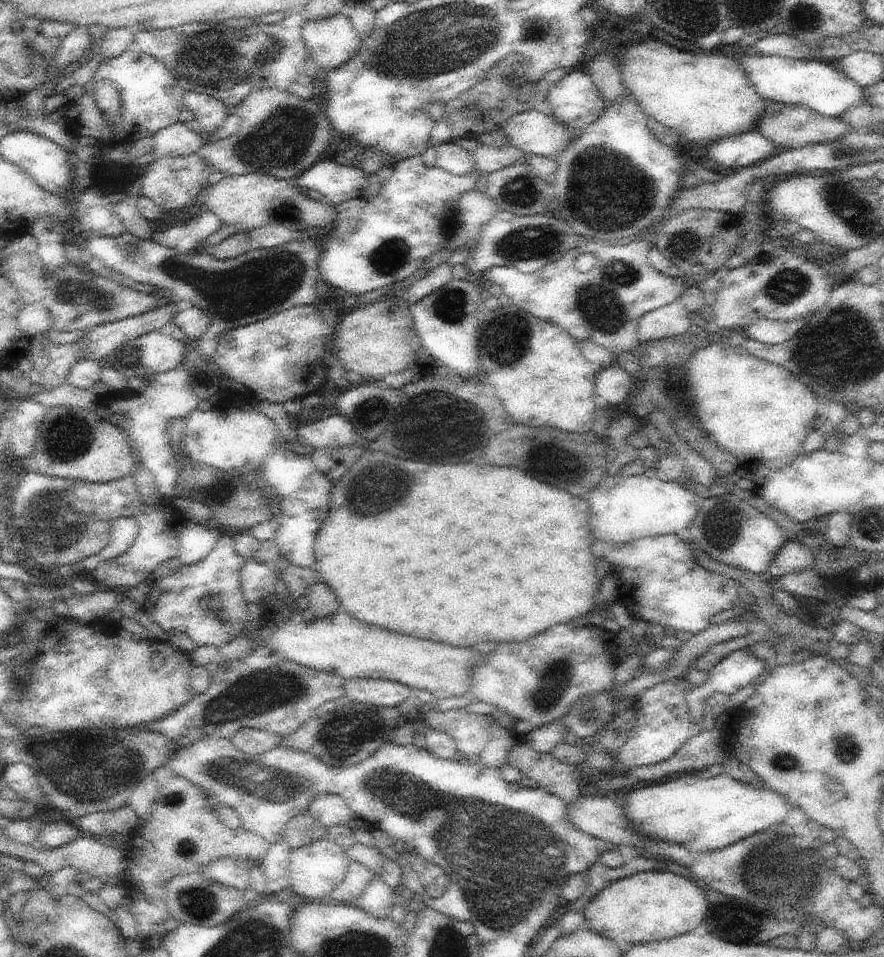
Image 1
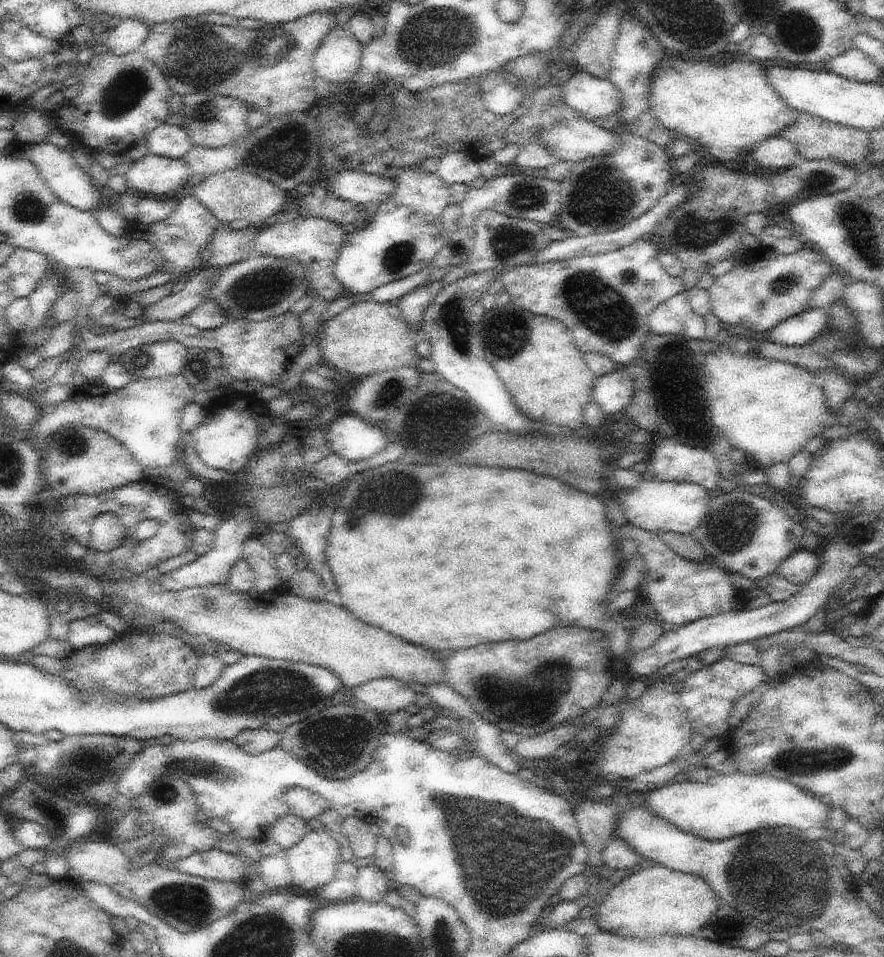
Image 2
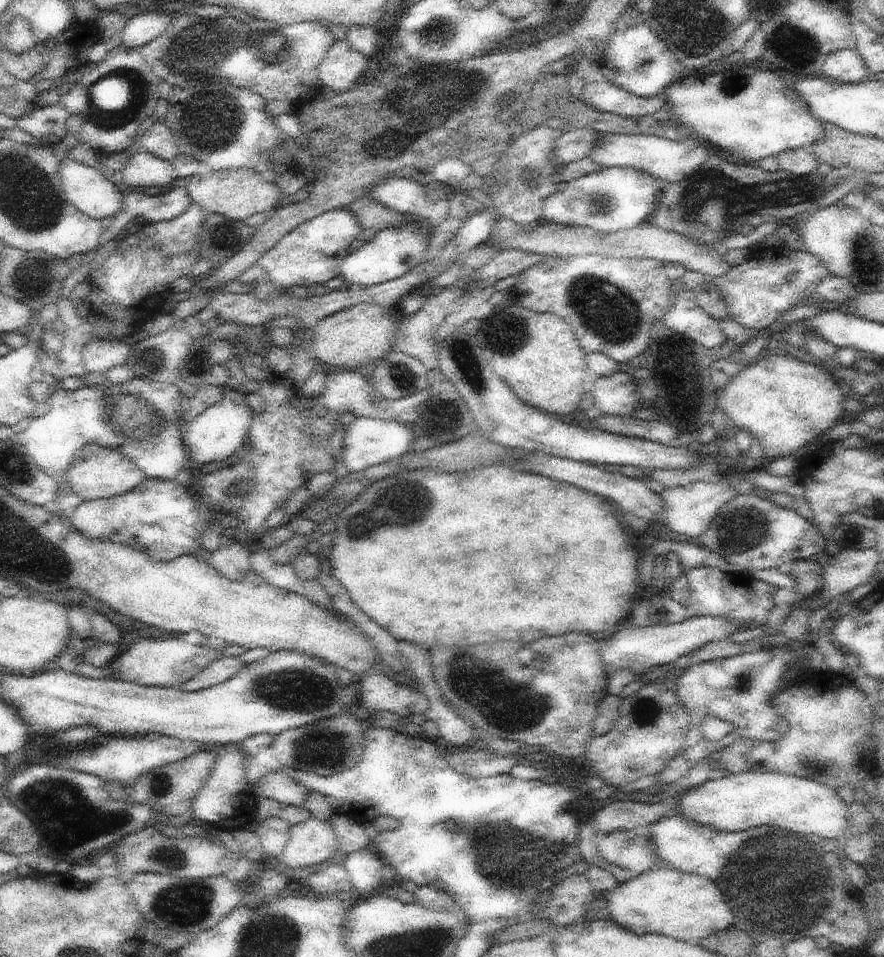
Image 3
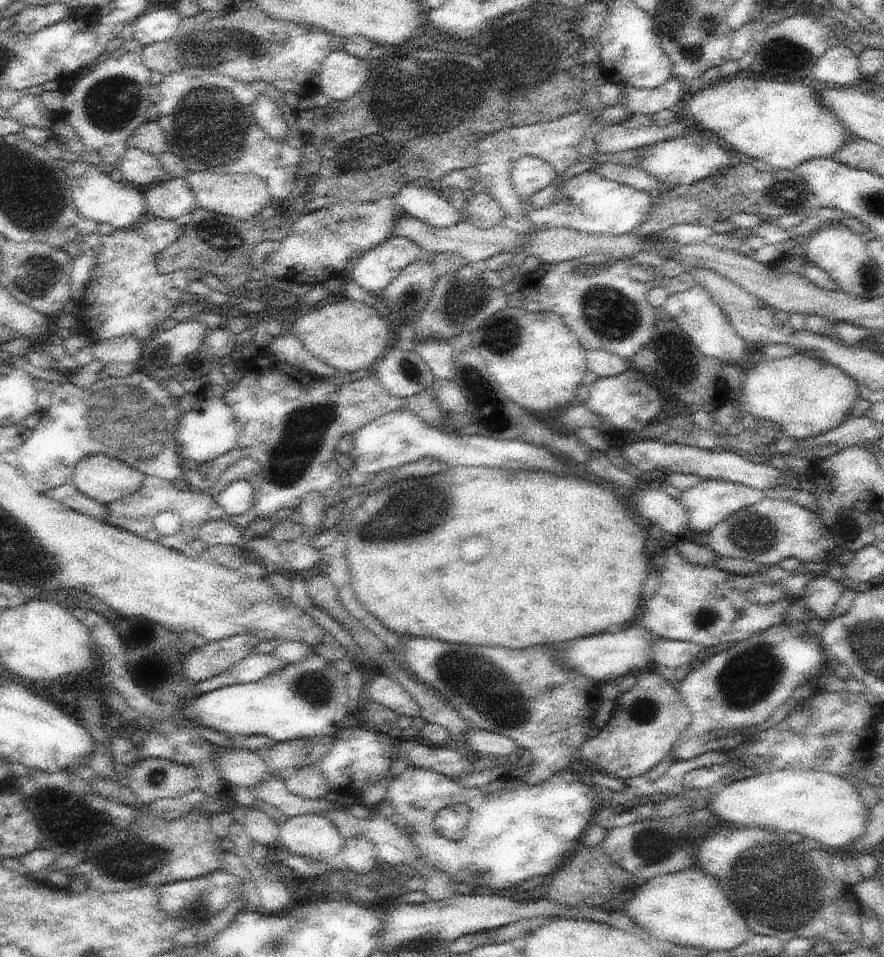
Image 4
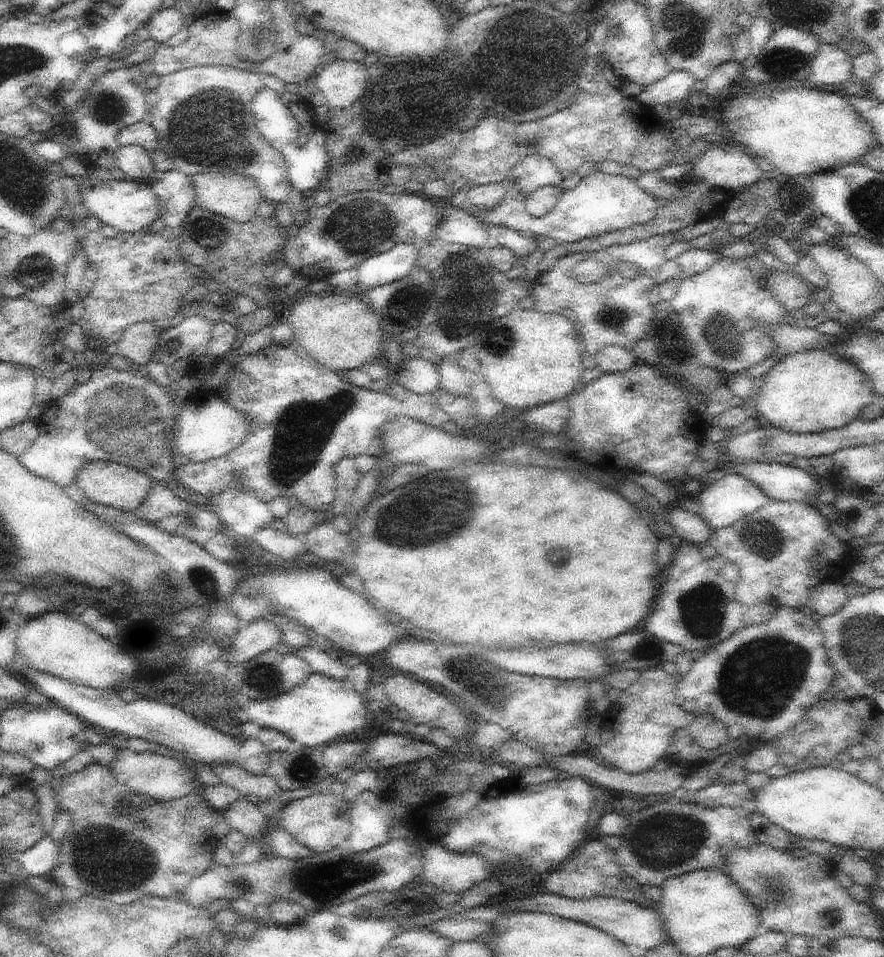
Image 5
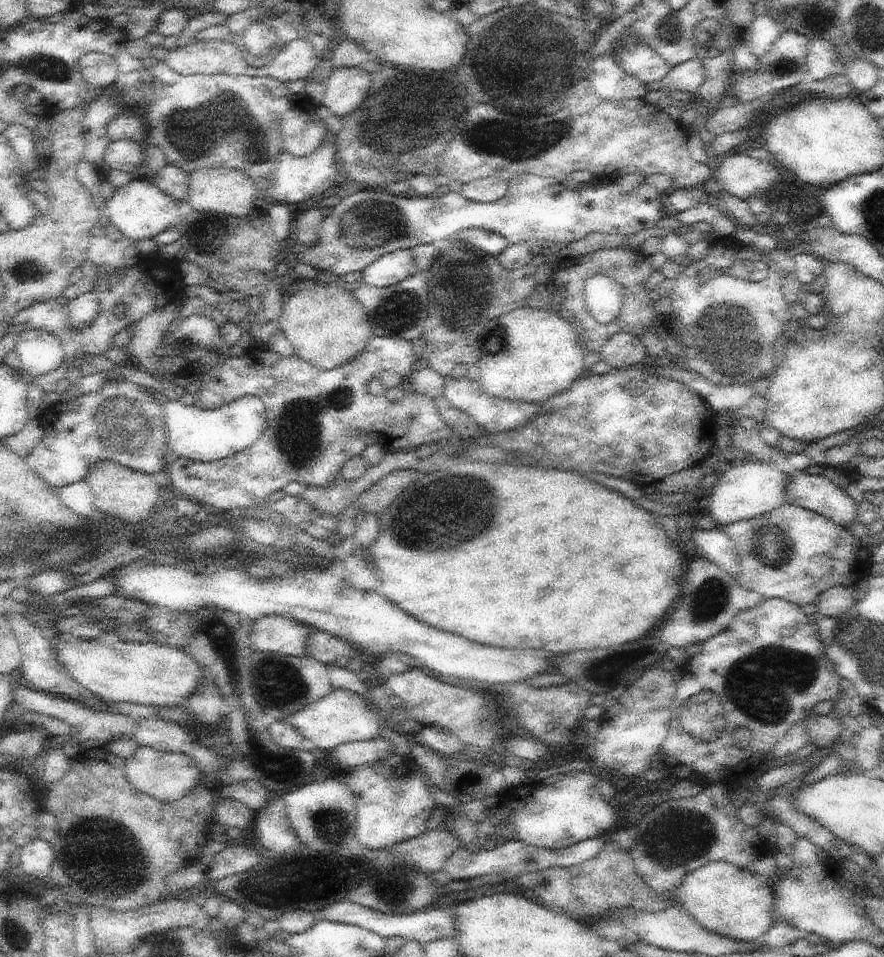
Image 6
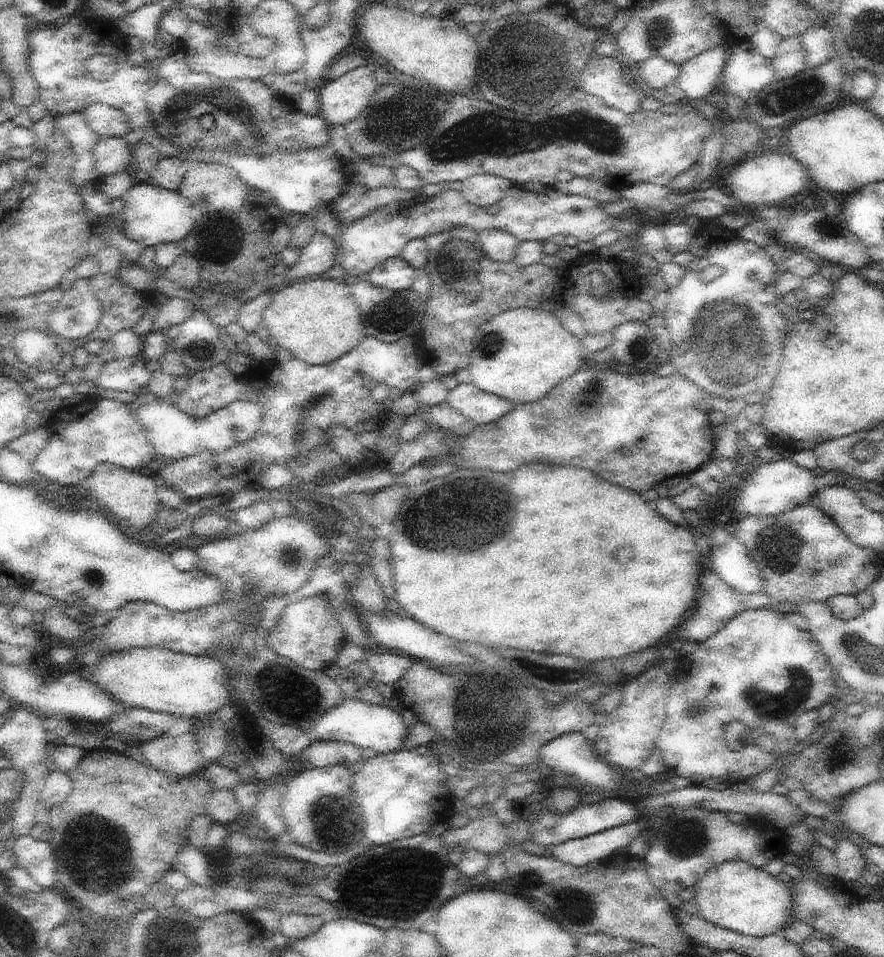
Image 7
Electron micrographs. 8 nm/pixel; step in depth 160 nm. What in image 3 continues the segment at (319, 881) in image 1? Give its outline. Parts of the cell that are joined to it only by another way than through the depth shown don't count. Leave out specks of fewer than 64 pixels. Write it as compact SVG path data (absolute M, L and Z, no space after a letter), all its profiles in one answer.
M312 817L306 822L290 826L290 838L281 859L291 869L305 870L331 861L339 850L334 828Z

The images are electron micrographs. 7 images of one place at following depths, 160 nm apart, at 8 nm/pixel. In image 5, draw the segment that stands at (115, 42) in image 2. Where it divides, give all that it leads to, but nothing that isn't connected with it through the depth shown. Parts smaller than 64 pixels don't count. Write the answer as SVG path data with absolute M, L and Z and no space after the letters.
M175 7L166 8L154 14L145 25L152 41L158 42L157 45L164 45L181 30L186 28L186 18L180 10Z

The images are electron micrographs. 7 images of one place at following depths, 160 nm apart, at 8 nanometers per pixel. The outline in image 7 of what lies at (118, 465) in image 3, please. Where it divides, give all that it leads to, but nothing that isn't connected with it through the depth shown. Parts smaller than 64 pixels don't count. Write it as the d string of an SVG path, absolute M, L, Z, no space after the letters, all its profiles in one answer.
M112 463L98 465L88 478L91 482L92 496L104 506L104 510L110 515L116 514L120 520L124 520L124 526L148 526L154 522L160 499L158 498L158 483L150 476L128 470L123 466Z

